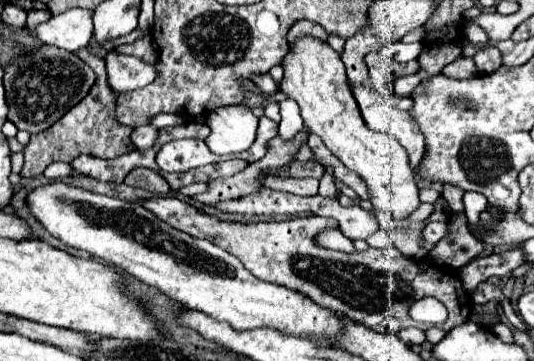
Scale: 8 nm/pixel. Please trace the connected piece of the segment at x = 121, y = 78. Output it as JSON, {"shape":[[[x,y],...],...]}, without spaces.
{"shape":[[[110,51],[106,55],[106,71],[108,83],[116,93],[146,87],[158,75],[154,65],[140,61],[132,55],[120,55],[116,51]]]}

